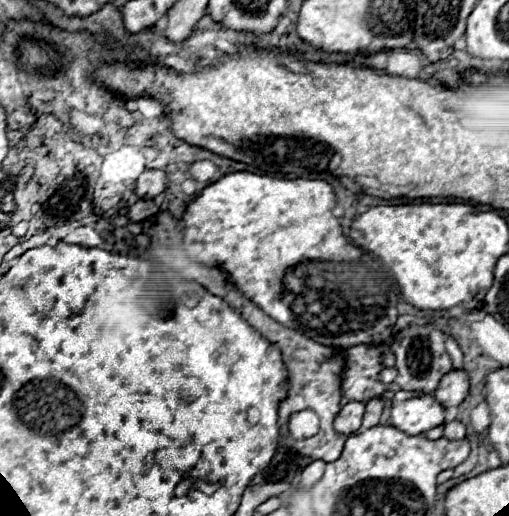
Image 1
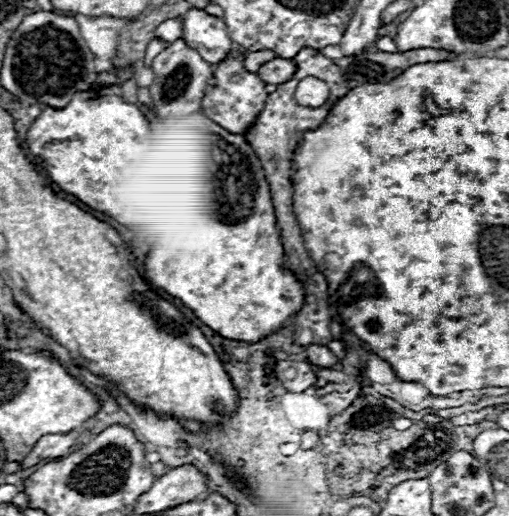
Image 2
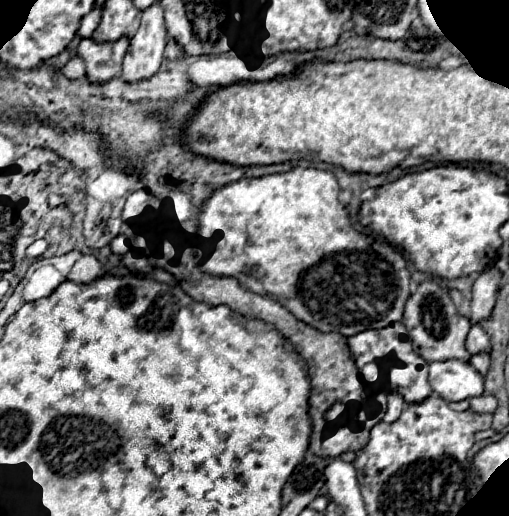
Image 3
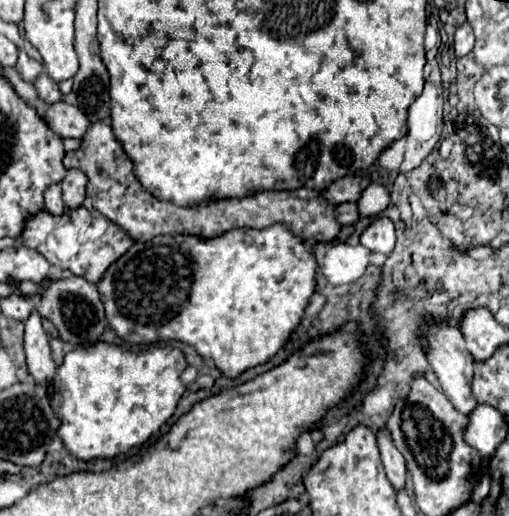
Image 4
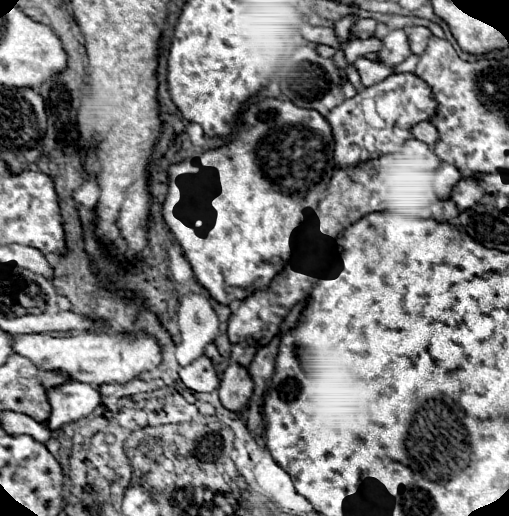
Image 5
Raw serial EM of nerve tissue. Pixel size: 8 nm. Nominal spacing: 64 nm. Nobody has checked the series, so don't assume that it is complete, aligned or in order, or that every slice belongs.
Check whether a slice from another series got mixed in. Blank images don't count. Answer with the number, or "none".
none

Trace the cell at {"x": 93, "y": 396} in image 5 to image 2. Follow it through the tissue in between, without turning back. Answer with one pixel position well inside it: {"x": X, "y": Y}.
{"x": 211, "y": 515}

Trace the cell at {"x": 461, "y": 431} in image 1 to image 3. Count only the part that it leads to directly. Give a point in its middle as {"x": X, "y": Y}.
{"x": 487, "y": 403}

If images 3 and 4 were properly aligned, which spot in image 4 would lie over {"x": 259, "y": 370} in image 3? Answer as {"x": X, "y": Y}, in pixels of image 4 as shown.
{"x": 190, "y": 166}

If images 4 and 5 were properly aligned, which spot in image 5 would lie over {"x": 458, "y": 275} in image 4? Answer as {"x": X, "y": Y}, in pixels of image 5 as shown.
{"x": 124, "y": 415}

